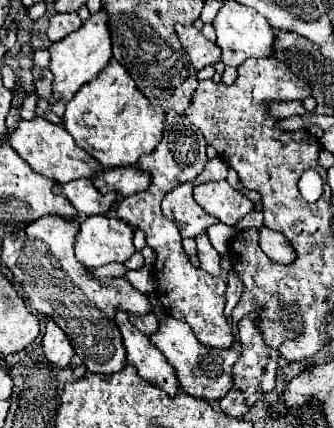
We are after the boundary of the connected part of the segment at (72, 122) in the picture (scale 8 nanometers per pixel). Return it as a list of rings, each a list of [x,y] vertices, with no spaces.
[[[110,60],[98,78],[84,84],[66,104],[64,128],[72,134],[76,144],[104,168],[132,166],[142,154],[156,150],[164,130],[164,110],[146,100],[118,60]]]

